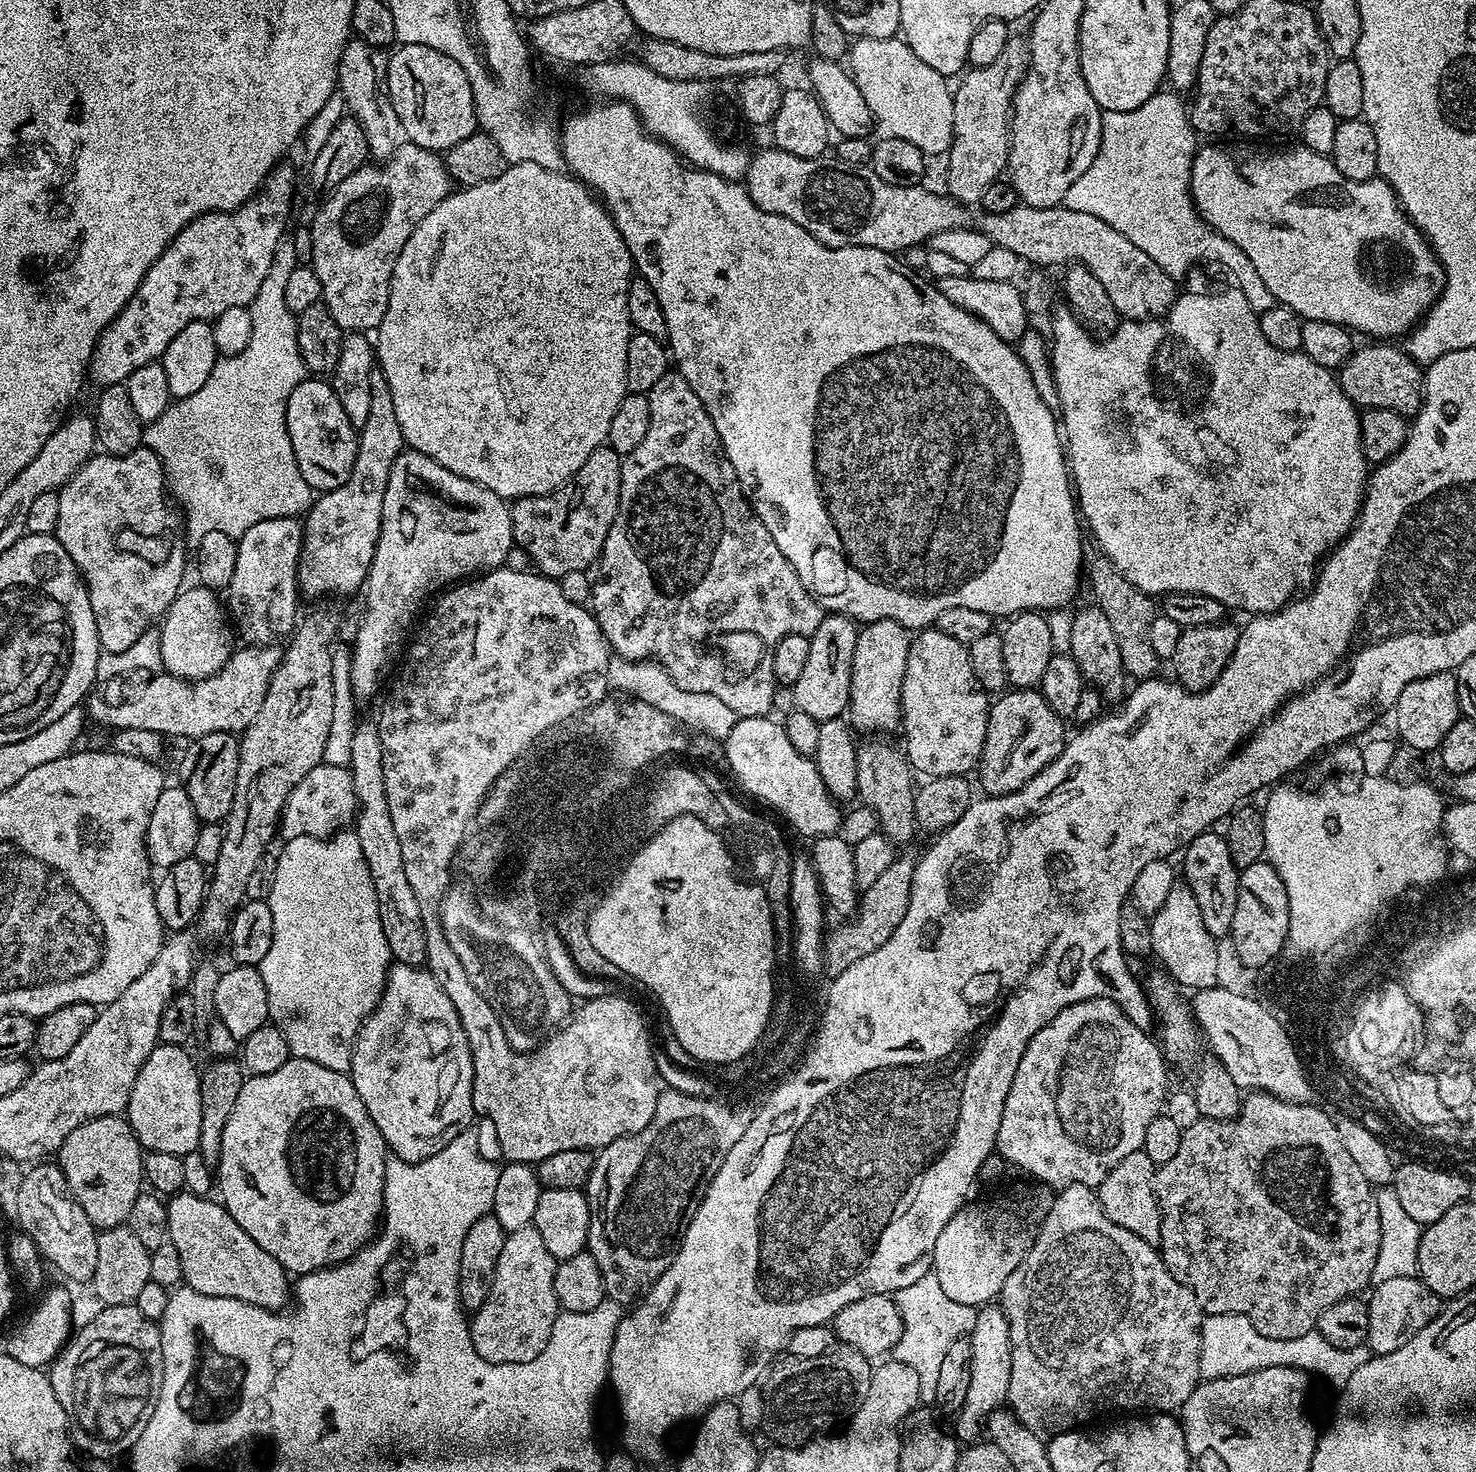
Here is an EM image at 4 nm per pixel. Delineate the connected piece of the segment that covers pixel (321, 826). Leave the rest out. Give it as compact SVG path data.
M320 763L287 796L280 816L279 837L283 841L308 836L327 839L347 829L359 813L359 793L345 765Z

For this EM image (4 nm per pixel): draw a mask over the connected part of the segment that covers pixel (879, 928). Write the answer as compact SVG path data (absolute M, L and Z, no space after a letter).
M897 855L890 866L870 887L859 893L856 911L847 917L837 928L829 927L823 937L823 955L826 957L826 972L829 977L842 974L846 966L858 962L858 958L866 958L866 954L874 954L894 930L898 930L898 922L906 918L906 906L910 906L910 882L914 878L917 857Z

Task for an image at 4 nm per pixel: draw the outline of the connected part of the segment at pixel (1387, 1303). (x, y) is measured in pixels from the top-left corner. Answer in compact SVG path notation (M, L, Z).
M1419 1275L1410 1278L1389 1278L1386 1282L1375 1285L1371 1292L1372 1297L1367 1297L1366 1300L1370 1318L1366 1344L1378 1356L1390 1354L1398 1350L1398 1346L1410 1342L1410 1338L1414 1338L1414 1334L1422 1330L1422 1326L1430 1323L1442 1307L1441 1297L1436 1296L1430 1286L1420 1281Z

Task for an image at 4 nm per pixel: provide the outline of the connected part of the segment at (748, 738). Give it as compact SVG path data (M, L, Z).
M771 715L739 717L723 737L722 755L732 759L732 768L748 788L776 804L797 828L803 828L813 838L833 835L840 827L841 805L825 790L815 759L798 754L786 738L783 723L772 719Z

